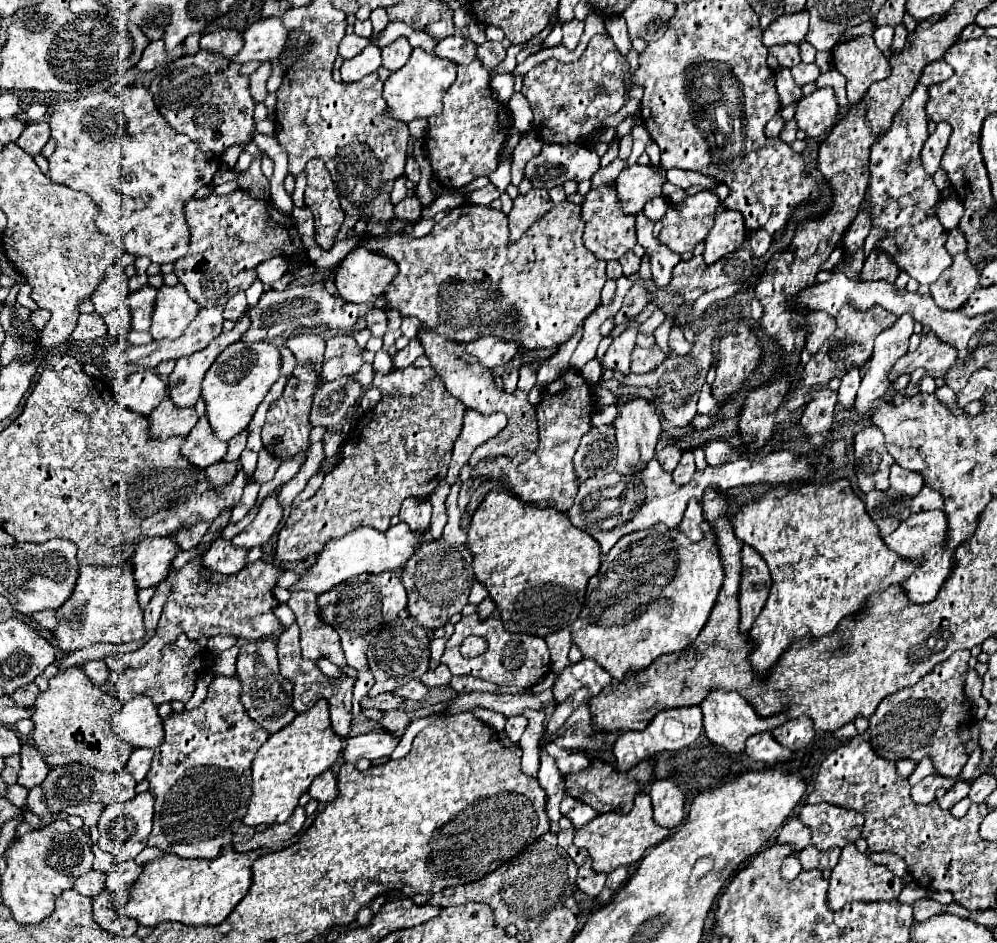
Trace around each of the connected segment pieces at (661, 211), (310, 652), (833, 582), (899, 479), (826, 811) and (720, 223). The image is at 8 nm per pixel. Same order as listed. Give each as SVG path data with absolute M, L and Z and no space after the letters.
M663 197L649 199L649 201L645 203L645 209L643 209L643 213L645 213L653 223L655 223L655 221L661 221L661 217L665 215L665 211L667 211L667 203L665 203Z
M293 591L287 605L295 613L301 629L301 649L303 659L327 657L335 665L343 665L345 657L339 647L339 635L329 623L321 621L317 615L317 595L311 591Z
M837 479L819 487L809 483L799 487L775 487L769 493L745 503L733 519L733 531L737 539L757 549L773 579L769 599L749 631L753 647L747 659L759 677L767 677L793 639L815 639L833 633L845 617L865 613L869 595L885 591L893 583L903 583L919 567L919 563L901 559L885 547L883 539L877 535L877 525L865 511L865 503L853 493L847 479Z
M897 463L891 465L891 487L905 493L905 495L917 495L923 489L923 479L921 473L917 471L907 471L903 467L899 467Z
M829 803L803 805L797 819L811 829L811 843L819 851L825 851L829 847L845 847L847 843L857 841L863 827L863 817L857 811Z
M721 209L715 217L715 225L705 237L705 253L703 259L707 265L725 257L727 253L739 249L747 239L743 215L739 211Z

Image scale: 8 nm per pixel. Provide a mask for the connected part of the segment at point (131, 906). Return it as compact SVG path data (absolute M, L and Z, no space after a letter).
M231 847L221 851L217 859L181 859L177 855L163 855L143 865L143 873L133 885L129 903L115 909L145 927L157 927L165 921L179 921L183 925L217 925L249 891L251 865L259 855L263 855L261 847L245 853Z

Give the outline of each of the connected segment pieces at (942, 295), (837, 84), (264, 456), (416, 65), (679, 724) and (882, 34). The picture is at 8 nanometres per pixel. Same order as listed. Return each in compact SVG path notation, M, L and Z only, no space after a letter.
M961 229L949 231L947 251L953 257L953 265L931 285L931 297L941 309L957 309L977 289L979 271L967 257L967 239Z
M829 69L827 73L823 73L817 81L815 81L817 87L831 87L835 89L835 97L837 101L841 103L841 107L847 107L847 93L845 93L845 77L835 71L835 69Z
M261 449L261 451L259 451L257 469L255 469L255 473L253 473L253 479L251 479L251 481L259 483L259 485L263 485L263 483L271 481L271 479L273 479L273 475L275 475L275 471L277 471L277 467L279 467L279 461L277 461L275 457L271 457L265 449Z
M413 49L409 61L395 73L389 75L383 87L383 97L387 101L387 111L393 119L413 121L421 117L431 117L443 111L443 95L451 87L457 77L457 65L449 63L449 59L441 59L433 53L425 53L423 49Z
M675 707L675 709L667 709L661 711L653 717L653 721L643 729L643 731L629 731L629 733L621 733L617 737L617 743L613 745L613 753L617 759L617 769L621 773L633 769L635 765L639 765L641 761L661 753L661 751L675 751L675 749L683 749L687 745L691 745L699 733L703 729L703 713L701 707Z
M883 25L883 27L877 27L875 33L873 33L873 39L875 39L875 45L887 53L891 49L891 43L893 43L893 27L889 25Z

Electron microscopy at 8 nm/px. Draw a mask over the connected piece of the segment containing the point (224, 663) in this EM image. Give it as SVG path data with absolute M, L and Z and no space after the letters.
M237 645L221 651L219 657L215 659L213 673L215 675L235 675L235 657L237 657L237 653L239 653Z

